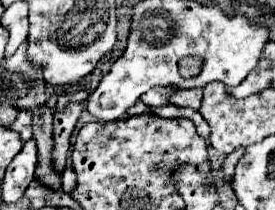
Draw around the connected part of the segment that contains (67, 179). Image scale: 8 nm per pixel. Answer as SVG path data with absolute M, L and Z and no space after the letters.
M68 165L68 167L64 169L64 173L62 173L62 189L64 189L66 193L72 193L74 187L76 187L76 175L74 175L74 169Z

